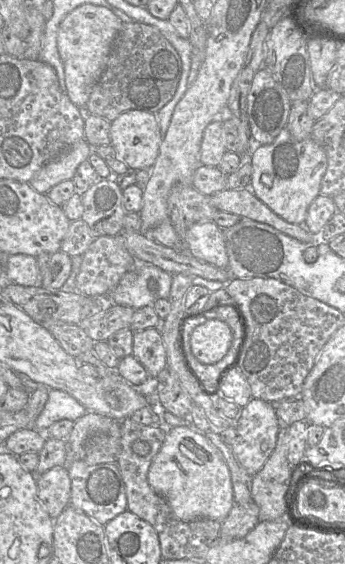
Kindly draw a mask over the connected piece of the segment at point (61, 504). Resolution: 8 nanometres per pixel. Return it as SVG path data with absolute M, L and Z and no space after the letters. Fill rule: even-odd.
M55 466L37 477L38 498L52 519L70 505L71 480L66 466Z

